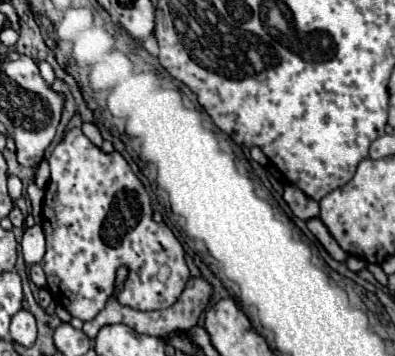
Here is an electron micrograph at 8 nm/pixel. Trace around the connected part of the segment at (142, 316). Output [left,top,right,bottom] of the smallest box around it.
[82,277,212,339]

